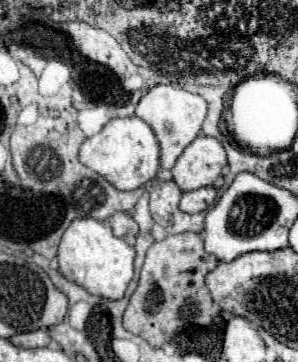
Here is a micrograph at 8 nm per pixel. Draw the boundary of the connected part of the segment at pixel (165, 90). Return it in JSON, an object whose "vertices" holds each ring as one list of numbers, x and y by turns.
{"vertices":[[156,85,140,99,134,115,140,117,142,121,146,121,158,139,160,169,172,169,176,159,184,151,184,147,198,137,202,121,206,117,206,109,208,109,208,103,200,95,188,93,188,91,172,87,172,85]]}

